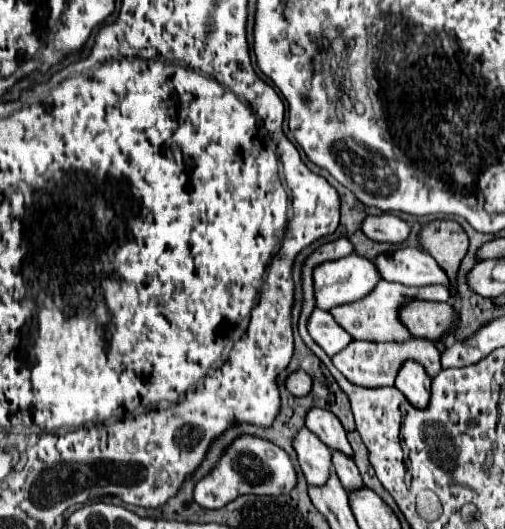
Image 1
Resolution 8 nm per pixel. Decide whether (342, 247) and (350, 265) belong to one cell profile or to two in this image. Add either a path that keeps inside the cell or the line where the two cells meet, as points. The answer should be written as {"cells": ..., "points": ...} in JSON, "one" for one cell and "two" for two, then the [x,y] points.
{"cells":"two","points":[[314,305],[314,290],[311,281],[312,271],[315,269],[315,266],[329,260],[338,260],[354,253]]}

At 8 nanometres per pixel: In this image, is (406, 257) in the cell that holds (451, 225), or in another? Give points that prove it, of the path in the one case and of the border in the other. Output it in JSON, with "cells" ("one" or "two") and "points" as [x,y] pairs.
{"cells":"two","points":[[421,248],[435,259],[435,262],[449,277],[450,282]]}

